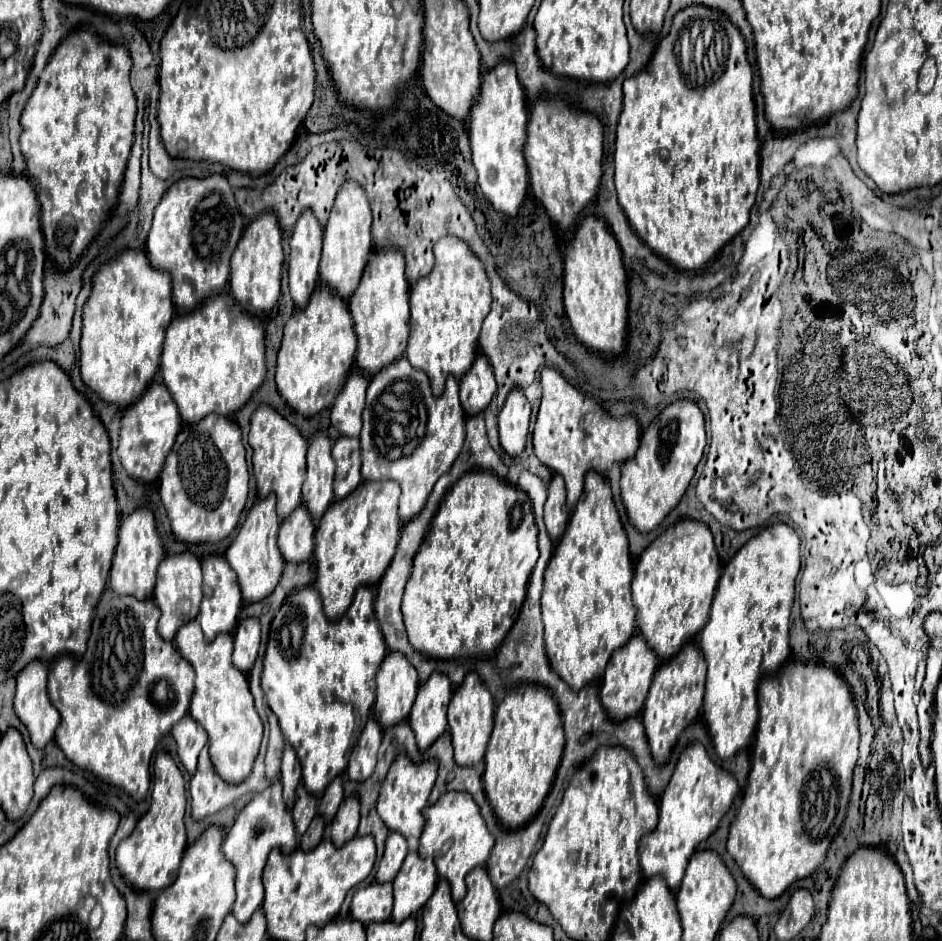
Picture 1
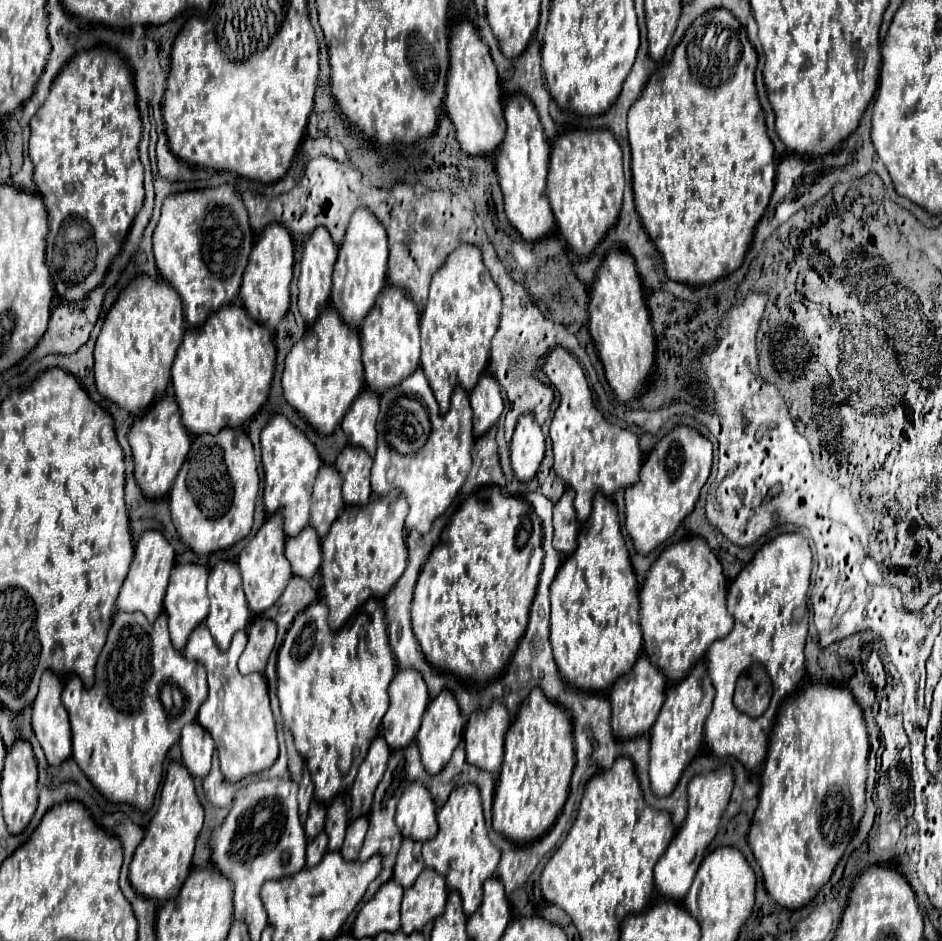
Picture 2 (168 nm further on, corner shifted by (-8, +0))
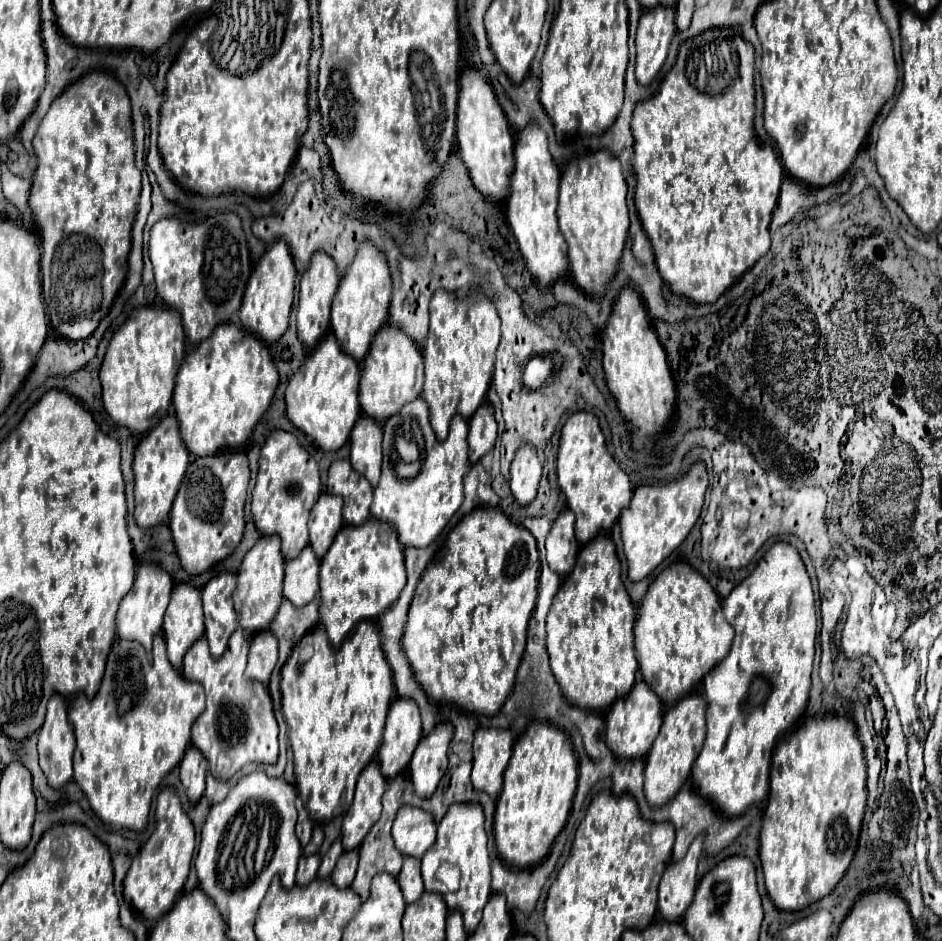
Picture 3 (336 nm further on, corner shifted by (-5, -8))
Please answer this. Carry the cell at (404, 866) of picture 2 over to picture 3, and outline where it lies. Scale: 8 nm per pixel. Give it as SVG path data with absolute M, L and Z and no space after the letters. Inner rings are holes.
M405 858L403 862L403 870L399 874L399 886L403 890L405 902L411 904L415 900L421 898L423 890L423 878L421 878L421 860L417 858Z

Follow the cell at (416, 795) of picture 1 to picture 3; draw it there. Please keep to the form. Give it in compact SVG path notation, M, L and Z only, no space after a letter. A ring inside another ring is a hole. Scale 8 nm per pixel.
M403 806L393 822L393 840L395 848L403 856L421 858L437 838L437 826L433 820L433 814L415 808L415 806Z

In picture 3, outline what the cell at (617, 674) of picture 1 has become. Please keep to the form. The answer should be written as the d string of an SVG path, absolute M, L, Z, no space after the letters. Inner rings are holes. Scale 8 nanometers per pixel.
M637 682L633 690L619 698L607 714L607 746L619 760L641 760L649 754L653 740L659 734L663 722L663 708L659 696L645 684Z

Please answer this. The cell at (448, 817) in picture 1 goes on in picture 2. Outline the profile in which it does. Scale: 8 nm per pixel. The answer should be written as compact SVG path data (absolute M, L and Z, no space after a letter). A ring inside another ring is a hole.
M466 784L452 790L450 798L438 812L438 834L422 846L422 858L428 868L440 870L440 874L444 874L450 890L460 892L464 912L468 916L480 906L482 884L486 878L494 876L500 856L502 852L488 838L478 788L474 784Z

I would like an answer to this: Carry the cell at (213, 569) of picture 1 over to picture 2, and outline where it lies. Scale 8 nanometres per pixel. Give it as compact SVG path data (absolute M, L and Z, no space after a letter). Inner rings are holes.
M222 560L210 570L208 596L210 596L210 614L206 618L206 626L210 628L212 638L216 640L218 648L228 650L232 636L238 630L244 630L248 626L248 620L250 620L250 610L246 606L246 598L244 598L244 590L242 590L242 578L240 578L240 570L238 570L236 562Z

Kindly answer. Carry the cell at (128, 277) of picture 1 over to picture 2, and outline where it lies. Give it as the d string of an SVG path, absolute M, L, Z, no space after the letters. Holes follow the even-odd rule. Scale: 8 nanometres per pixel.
M146 274L136 276L114 300L112 308L104 318L100 336L96 340L94 380L98 392L104 398L118 404L120 408L128 410L130 414L142 416L166 392L166 386L170 382L170 366L182 342L182 334L184 334L184 312L182 312L182 300L178 298L178 292L166 280L152 278Z

